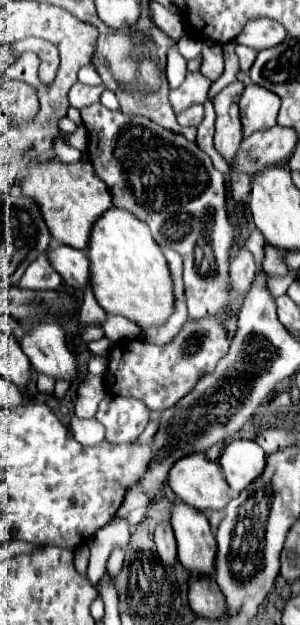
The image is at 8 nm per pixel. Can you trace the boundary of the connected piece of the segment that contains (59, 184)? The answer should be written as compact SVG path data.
M56 158L34 160L30 162L30 168L26 172L18 174L18 182L20 194L38 204L54 242L78 250L88 248L90 228L94 220L112 206L112 198L106 184L98 178L94 166L88 160L80 160L74 164L64 164Z

